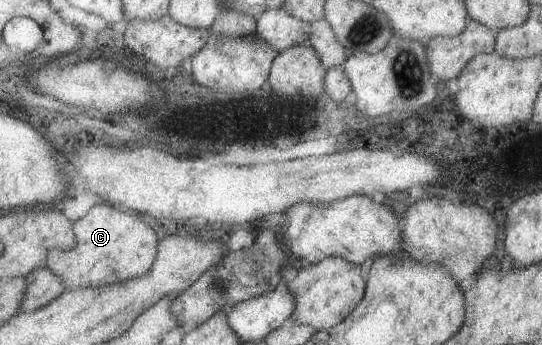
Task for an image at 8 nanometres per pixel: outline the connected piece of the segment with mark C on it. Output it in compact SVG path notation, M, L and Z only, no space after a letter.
M109 204L95 206L83 220L74 224L78 244L72 250L51 248L47 267L66 282L66 288L99 287L145 277L158 259L157 232L139 218L121 212Z

